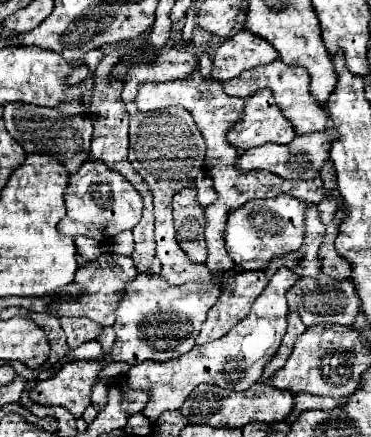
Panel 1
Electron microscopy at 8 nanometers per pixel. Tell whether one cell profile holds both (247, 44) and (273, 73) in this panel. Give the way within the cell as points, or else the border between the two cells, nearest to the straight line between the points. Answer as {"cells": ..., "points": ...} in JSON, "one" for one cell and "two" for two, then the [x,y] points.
{"cells":"two","points":[[221,82],[238,77],[246,70],[251,70],[261,65],[268,65],[280,59]]}

